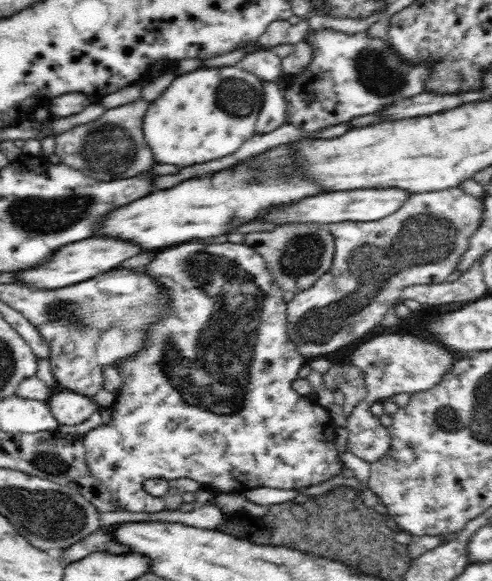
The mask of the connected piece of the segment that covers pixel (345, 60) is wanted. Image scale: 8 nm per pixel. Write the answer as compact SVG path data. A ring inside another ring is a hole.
M326 28L310 36L309 42L314 48L314 58L305 71L287 77L289 84L284 90L287 121L300 127L302 131L316 131L330 125L346 124L353 117L376 113L384 105L418 95L424 92L424 77L428 75L428 69L432 69L432 66L412 66L402 62L396 53L392 52L392 48L386 45L386 39L379 35L376 35L376 38L368 38L364 32L346 35L332 28Z

